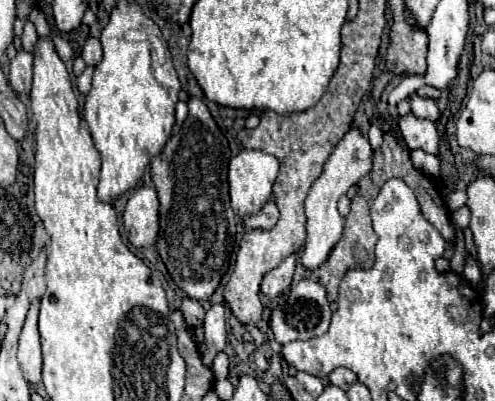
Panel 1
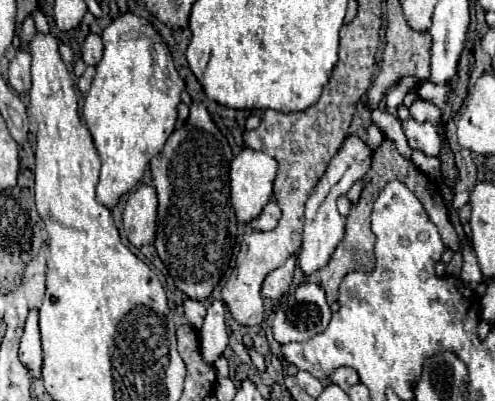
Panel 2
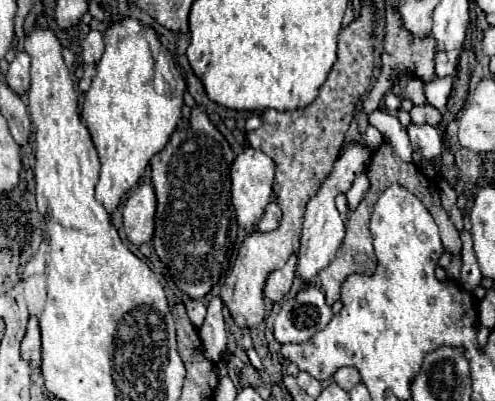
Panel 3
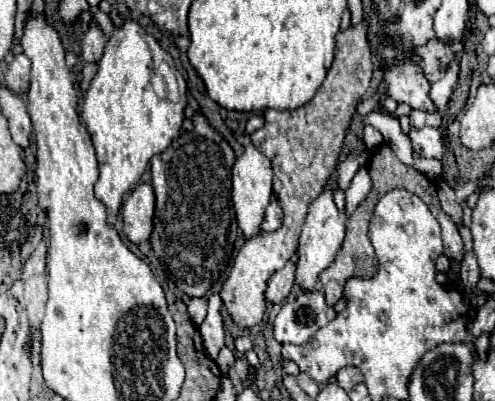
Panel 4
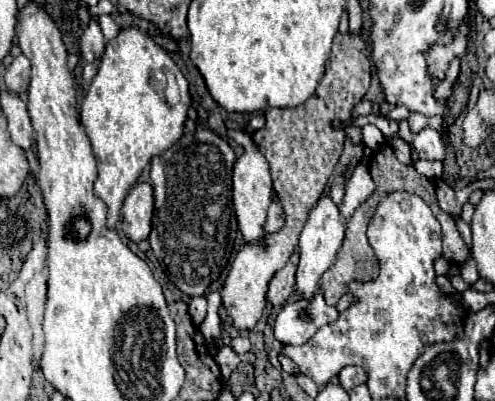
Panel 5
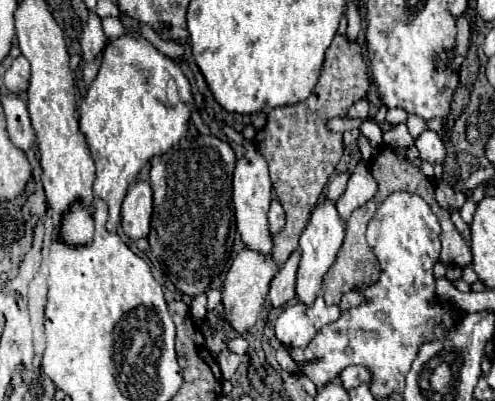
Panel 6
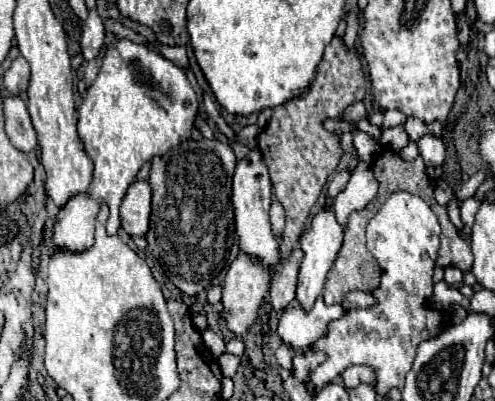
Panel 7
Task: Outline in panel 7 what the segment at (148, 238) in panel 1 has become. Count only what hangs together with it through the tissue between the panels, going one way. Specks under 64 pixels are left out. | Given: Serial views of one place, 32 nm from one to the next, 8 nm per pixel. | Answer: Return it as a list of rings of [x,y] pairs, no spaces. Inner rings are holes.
[[[136,180],[120,206],[120,218],[122,218],[122,230],[136,238],[146,236],[148,224],[150,224],[150,210],[152,210],[152,190],[150,184],[144,180]]]

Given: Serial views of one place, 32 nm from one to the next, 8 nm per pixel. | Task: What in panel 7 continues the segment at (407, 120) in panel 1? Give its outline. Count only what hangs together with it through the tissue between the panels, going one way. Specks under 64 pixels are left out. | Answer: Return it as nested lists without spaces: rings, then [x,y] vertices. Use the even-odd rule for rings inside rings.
[[[424,134],[416,144],[420,150],[420,156],[428,166],[440,166],[444,162],[444,144],[438,136]]]

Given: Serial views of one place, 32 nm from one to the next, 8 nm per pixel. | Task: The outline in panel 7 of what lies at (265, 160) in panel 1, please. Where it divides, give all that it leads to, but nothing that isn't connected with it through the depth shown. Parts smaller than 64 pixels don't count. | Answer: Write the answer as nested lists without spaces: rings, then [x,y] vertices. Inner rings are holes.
[[[254,148],[246,158],[236,164],[234,184],[232,184],[232,206],[234,206],[234,220],[236,220],[236,234],[240,236],[242,252],[260,258],[268,266],[278,266],[278,240],[270,230],[268,222],[268,208],[272,202],[272,182],[268,176],[268,166],[260,156],[260,150]]]

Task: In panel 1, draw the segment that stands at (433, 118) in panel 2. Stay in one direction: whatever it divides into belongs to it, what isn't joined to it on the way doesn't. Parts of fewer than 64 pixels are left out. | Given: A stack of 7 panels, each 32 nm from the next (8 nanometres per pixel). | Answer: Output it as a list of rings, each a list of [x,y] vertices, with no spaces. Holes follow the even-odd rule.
[[[414,94],[412,100],[410,100],[410,106],[412,106],[412,112],[414,112],[418,118],[428,118],[428,120],[436,122],[438,116],[440,116],[438,104],[436,104],[432,98],[428,98],[428,96],[418,96],[418,94]]]

